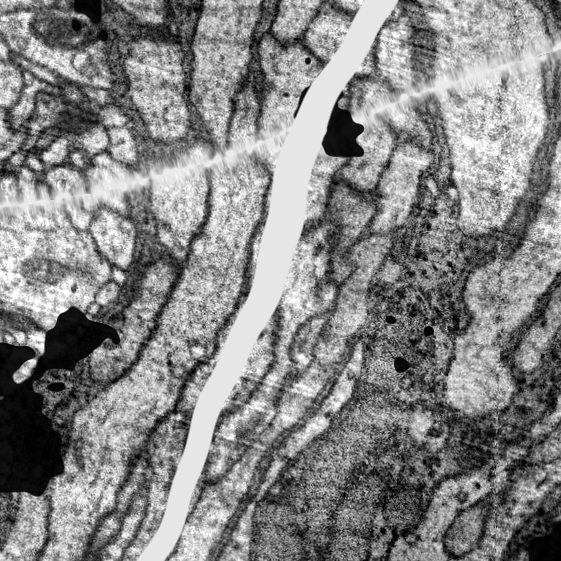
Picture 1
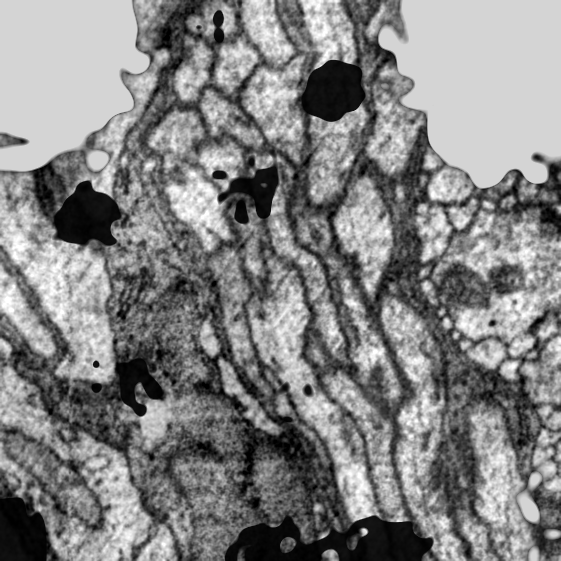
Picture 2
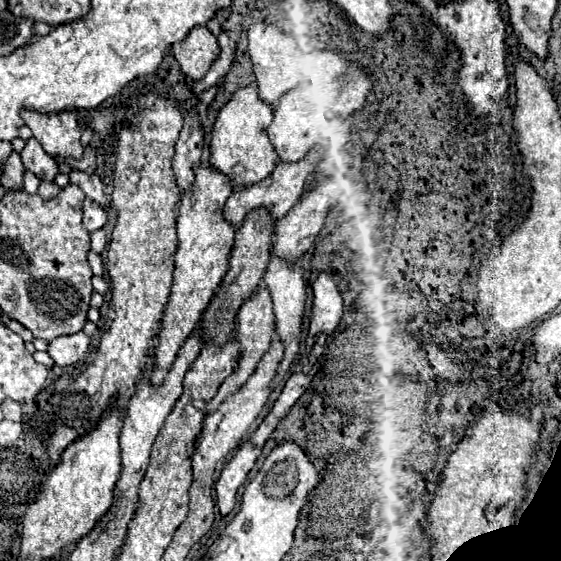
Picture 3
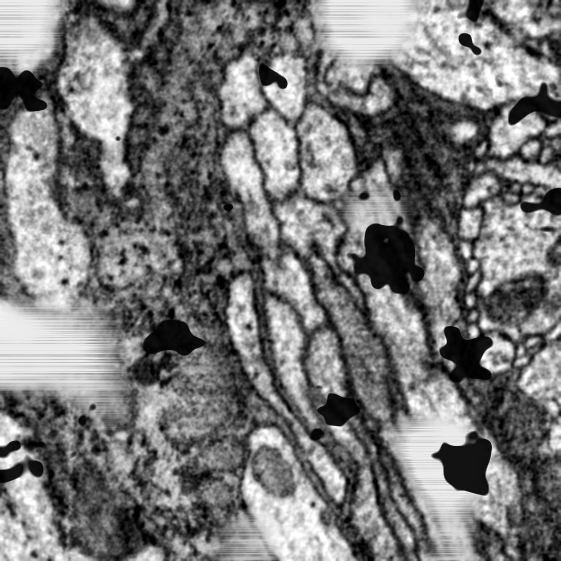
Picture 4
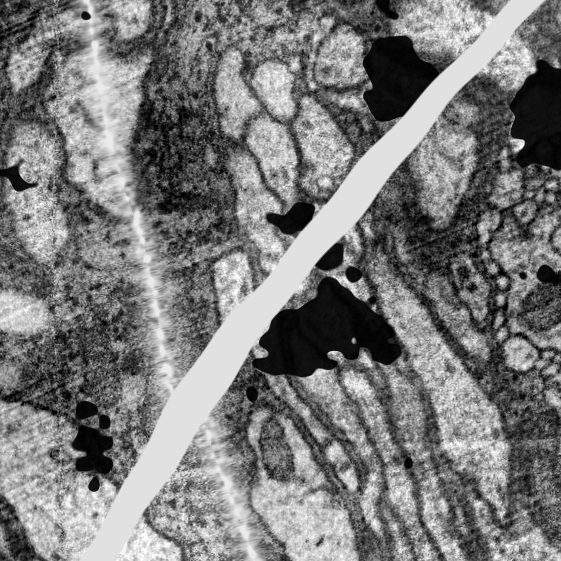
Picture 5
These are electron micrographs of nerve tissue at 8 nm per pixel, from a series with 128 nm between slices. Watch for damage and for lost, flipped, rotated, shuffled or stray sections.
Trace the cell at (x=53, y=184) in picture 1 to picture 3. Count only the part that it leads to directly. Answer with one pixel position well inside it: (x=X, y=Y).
(x=36, y=162)

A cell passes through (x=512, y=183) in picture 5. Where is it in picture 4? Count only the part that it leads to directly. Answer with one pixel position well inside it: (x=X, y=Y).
(x=485, y=187)

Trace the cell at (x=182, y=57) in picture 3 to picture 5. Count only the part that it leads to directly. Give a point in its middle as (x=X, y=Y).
(x=342, y=65)

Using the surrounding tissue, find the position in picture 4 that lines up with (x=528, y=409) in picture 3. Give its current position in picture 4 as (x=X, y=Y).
(x=33, y=402)

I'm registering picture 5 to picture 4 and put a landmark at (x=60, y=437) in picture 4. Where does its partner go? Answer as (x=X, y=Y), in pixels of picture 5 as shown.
(x=50, y=435)

